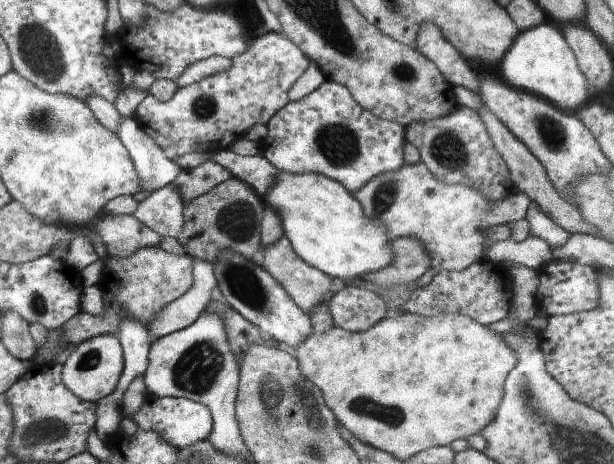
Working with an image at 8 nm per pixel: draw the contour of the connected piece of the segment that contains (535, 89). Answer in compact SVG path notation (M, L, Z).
M542 22L526 31L519 31L498 69L504 81L514 89L528 91L530 95L546 99L564 111L575 113L588 100L590 92L586 75L580 71L567 39L559 28L550 23Z

